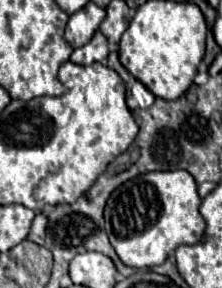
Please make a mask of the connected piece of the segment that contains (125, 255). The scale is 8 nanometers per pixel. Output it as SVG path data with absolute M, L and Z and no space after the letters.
M185 170L147 172L121 184L105 206L105 232L121 262L131 268L153 268L163 264L181 244L197 244L205 232L199 214L201 198L193 176Z

